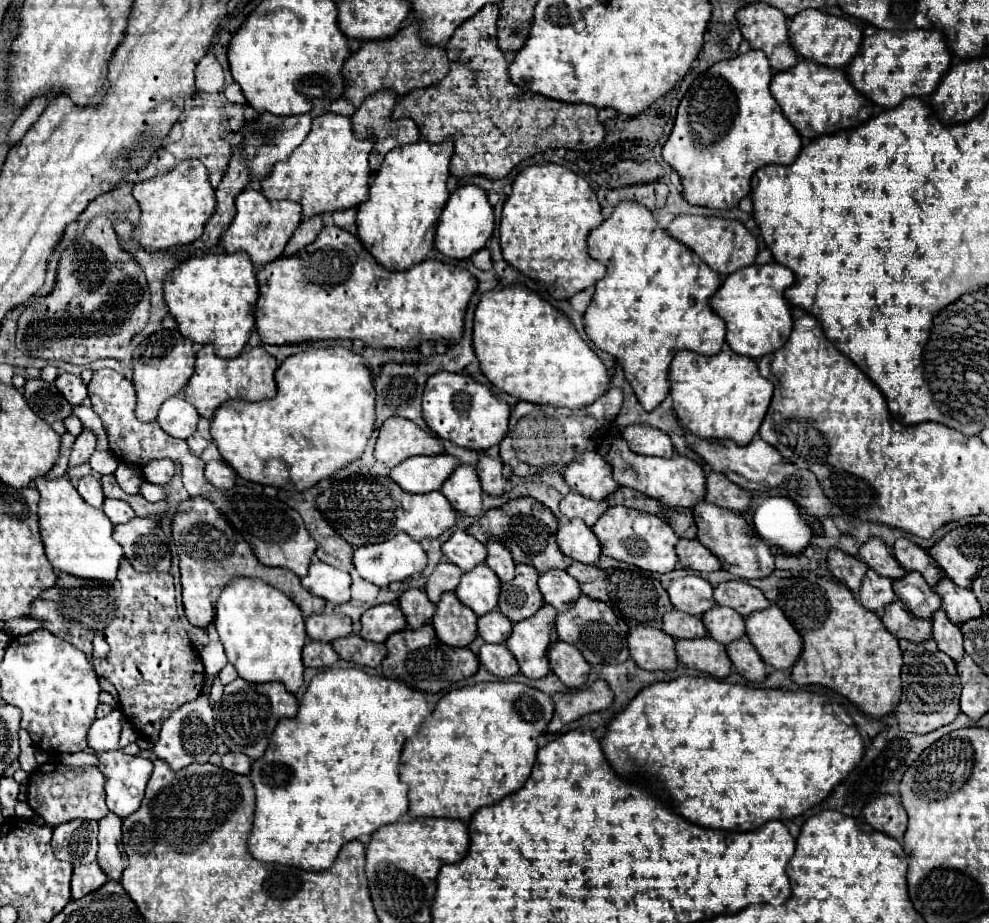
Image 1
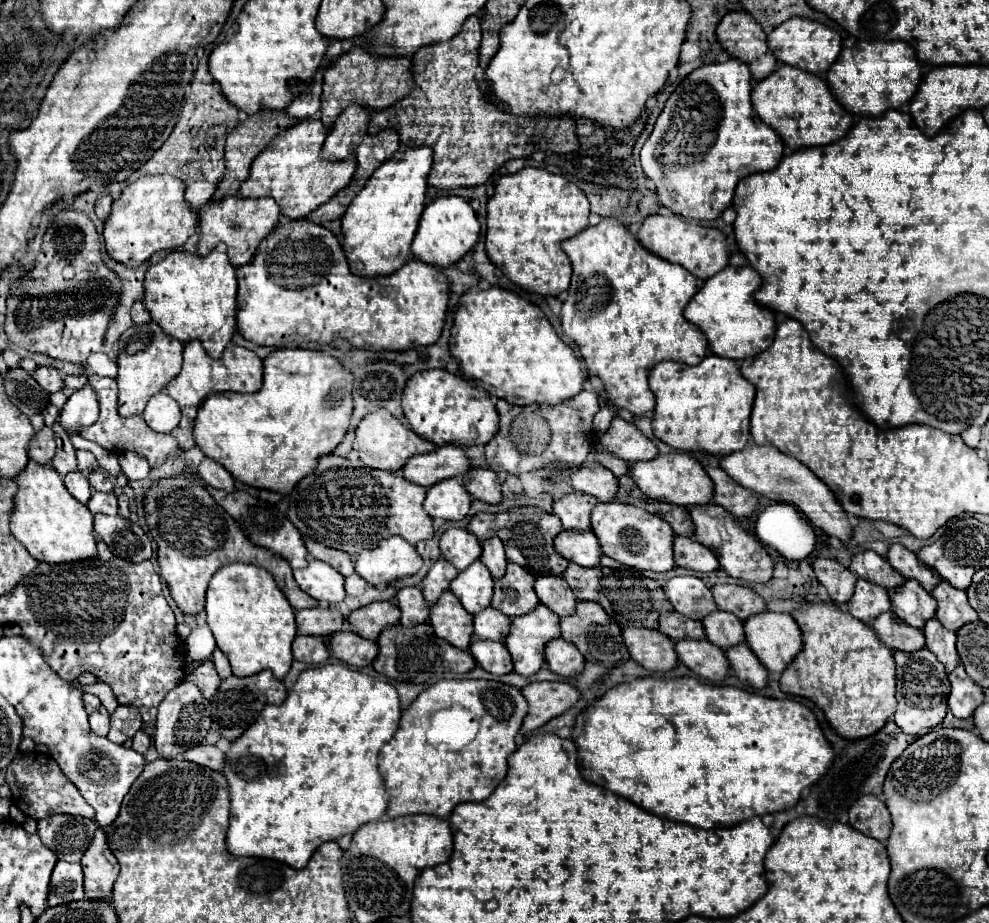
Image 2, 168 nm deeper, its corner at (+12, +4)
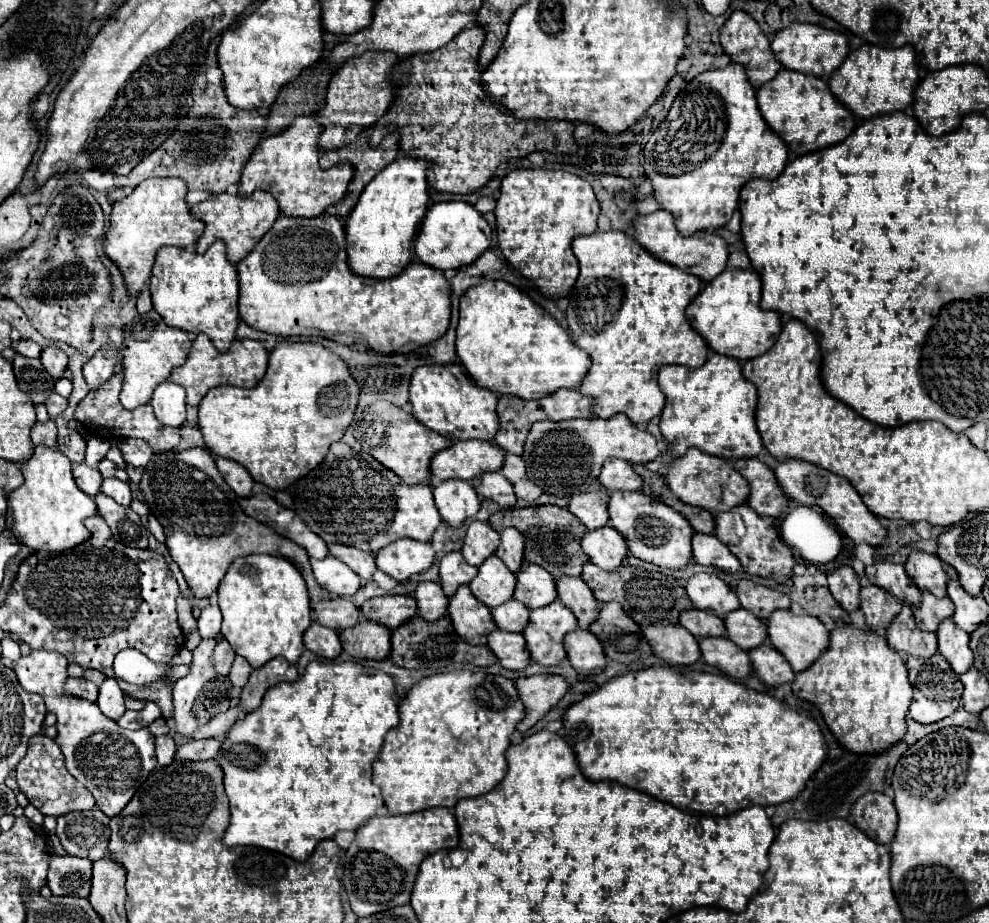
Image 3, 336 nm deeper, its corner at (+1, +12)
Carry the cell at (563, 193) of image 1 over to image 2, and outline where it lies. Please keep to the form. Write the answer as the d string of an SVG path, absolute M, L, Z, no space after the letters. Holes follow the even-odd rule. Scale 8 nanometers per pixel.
M526 166L516 174L498 180L494 196L488 200L486 252L512 282L528 292L558 296L568 290L572 264L560 244L588 226L590 204L584 192L560 174Z

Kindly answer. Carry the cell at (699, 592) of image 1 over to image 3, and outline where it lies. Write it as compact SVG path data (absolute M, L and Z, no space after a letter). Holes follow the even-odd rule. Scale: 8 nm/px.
M695 574L685 586L693 608L713 612L719 618L739 608L737 594L715 574Z

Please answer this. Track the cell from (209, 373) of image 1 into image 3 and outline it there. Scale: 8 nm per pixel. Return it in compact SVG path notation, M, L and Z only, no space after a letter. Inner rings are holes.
M197 334L185 364L171 372L171 380L187 390L187 404L197 406L209 388L215 388L221 384L255 388L255 384L265 376L267 358L269 358L267 350L257 340L235 340L225 354L219 354L205 334Z

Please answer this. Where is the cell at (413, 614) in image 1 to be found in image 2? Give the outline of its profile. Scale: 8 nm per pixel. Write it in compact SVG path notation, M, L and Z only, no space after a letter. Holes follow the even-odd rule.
M402 588L396 594L396 604L402 612L402 626L416 626L428 618L428 602L422 596L420 588Z

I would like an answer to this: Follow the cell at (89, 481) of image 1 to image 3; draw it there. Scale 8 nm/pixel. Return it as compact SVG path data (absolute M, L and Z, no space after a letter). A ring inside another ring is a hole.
M77 464L73 466L73 478L77 486L91 498L97 496L97 492L101 490L101 474L97 472L97 468L91 468L87 464Z

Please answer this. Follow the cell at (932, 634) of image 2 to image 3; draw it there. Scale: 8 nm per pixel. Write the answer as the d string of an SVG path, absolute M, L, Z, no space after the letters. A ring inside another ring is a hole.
M951 618L943 620L937 630L939 654L951 664L957 674L965 674L973 666L973 652L969 648L969 634L959 630Z

